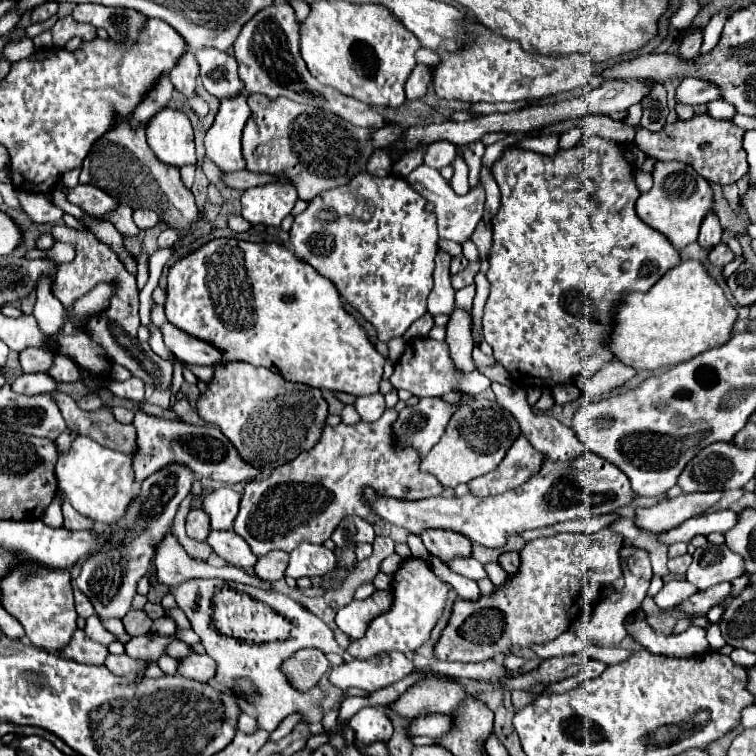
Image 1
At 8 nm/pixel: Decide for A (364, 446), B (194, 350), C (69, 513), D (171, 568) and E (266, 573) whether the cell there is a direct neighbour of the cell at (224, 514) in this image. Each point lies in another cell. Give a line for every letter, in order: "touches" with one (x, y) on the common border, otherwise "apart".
A: touches (238, 510)
B: apart
C: apart
D: apart
E: apart

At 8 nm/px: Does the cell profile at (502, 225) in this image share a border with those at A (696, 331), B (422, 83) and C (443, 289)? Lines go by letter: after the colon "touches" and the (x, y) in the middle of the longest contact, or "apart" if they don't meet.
A: touches (623, 299)
B: apart
C: apart

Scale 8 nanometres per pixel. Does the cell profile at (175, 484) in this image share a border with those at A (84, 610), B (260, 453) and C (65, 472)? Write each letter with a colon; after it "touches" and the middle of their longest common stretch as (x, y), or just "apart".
A: touches (87, 597)
B: apart
C: touches (130, 503)

